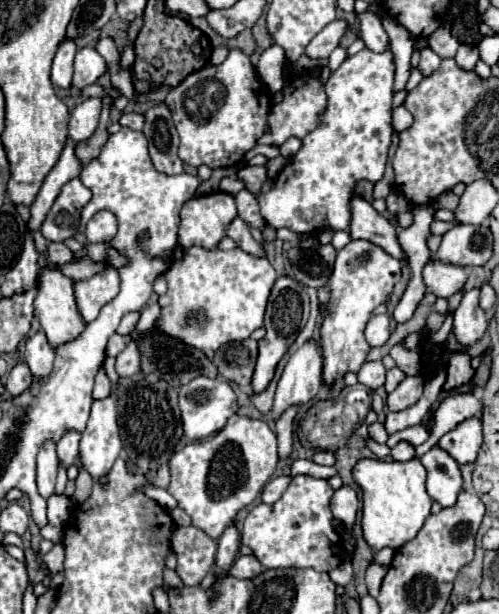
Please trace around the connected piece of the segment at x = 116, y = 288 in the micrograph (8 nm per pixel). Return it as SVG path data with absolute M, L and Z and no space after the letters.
M112 268L74 284L76 304L86 322L96 320L104 304L114 300L118 292L120 292L120 274Z

